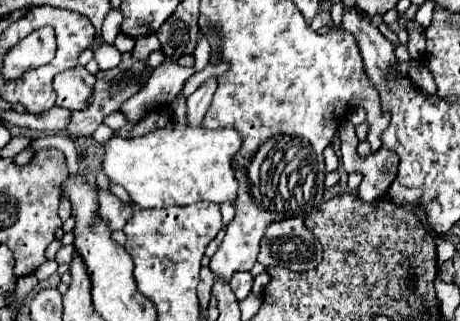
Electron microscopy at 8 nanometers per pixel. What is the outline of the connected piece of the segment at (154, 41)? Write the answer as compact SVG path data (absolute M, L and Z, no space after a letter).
M150 33L150 35L144 35L144 37L136 37L136 47L132 51L134 57L138 59L146 59L150 51L154 49L160 49L160 43L158 43L158 37L156 33Z

